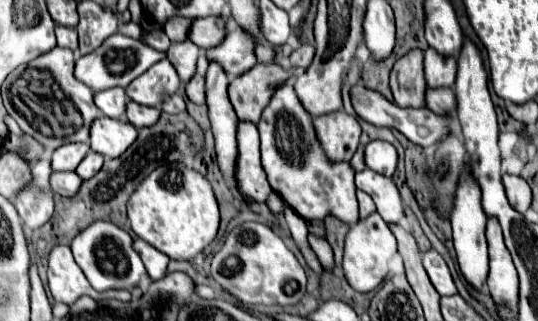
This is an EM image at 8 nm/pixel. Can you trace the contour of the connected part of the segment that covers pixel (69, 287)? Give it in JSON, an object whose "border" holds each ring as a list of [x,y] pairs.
{"border":[[[56,245],[48,255],[48,285],[52,291],[54,301],[72,305],[82,295],[90,295],[92,299],[122,299],[130,301],[128,289],[110,289],[110,291],[96,291],[82,269],[76,265],[72,251],[68,245]]]}

